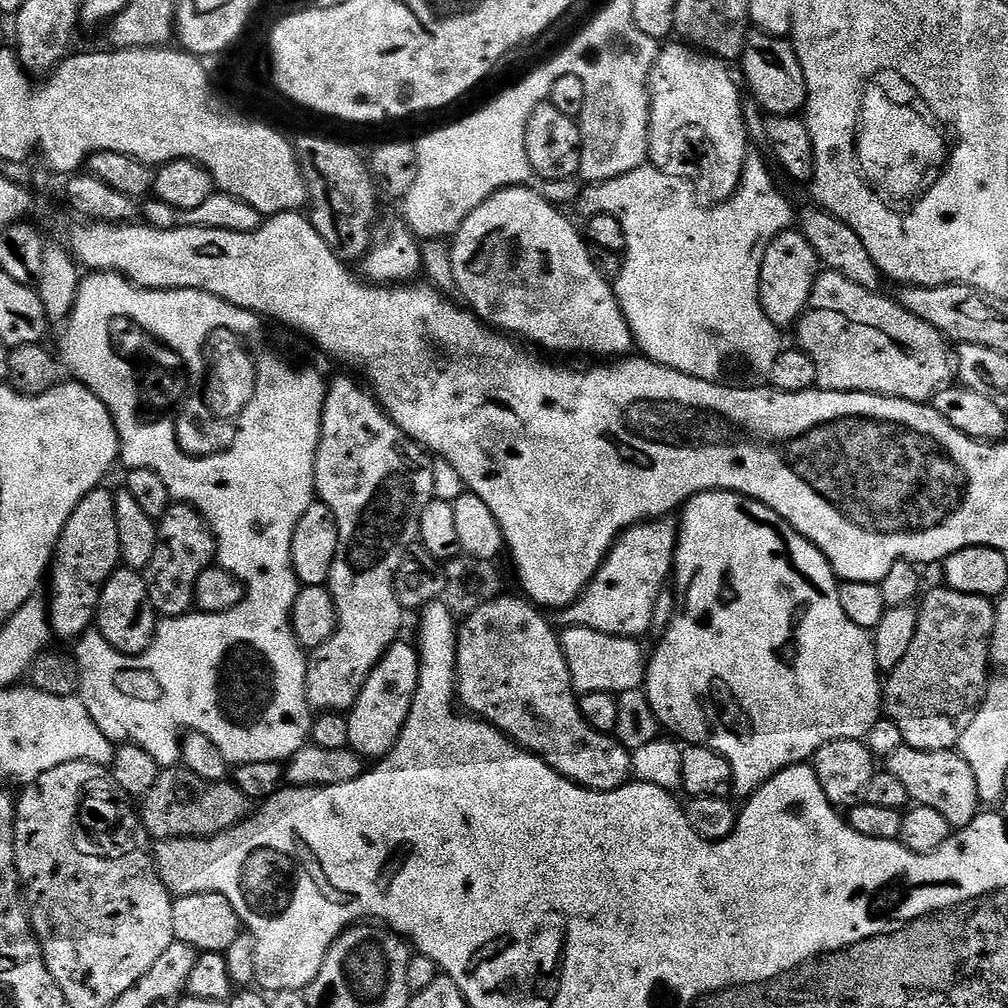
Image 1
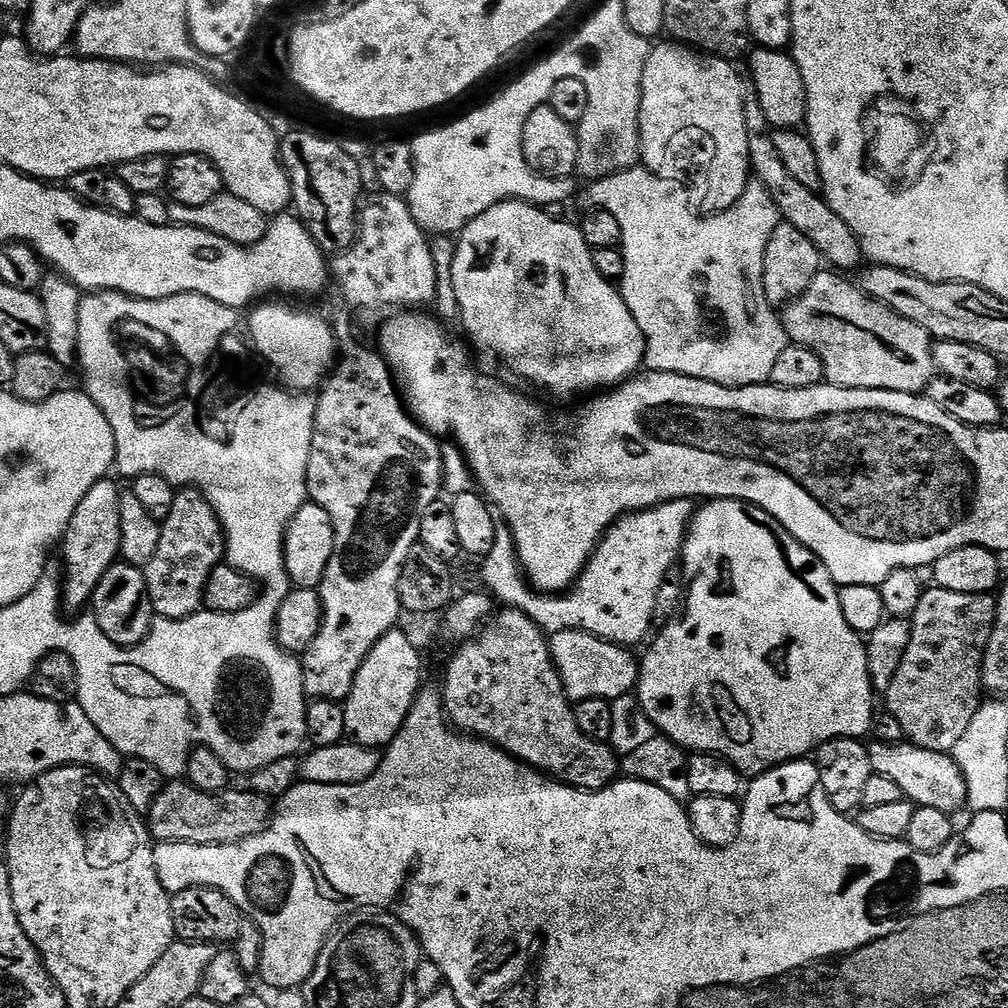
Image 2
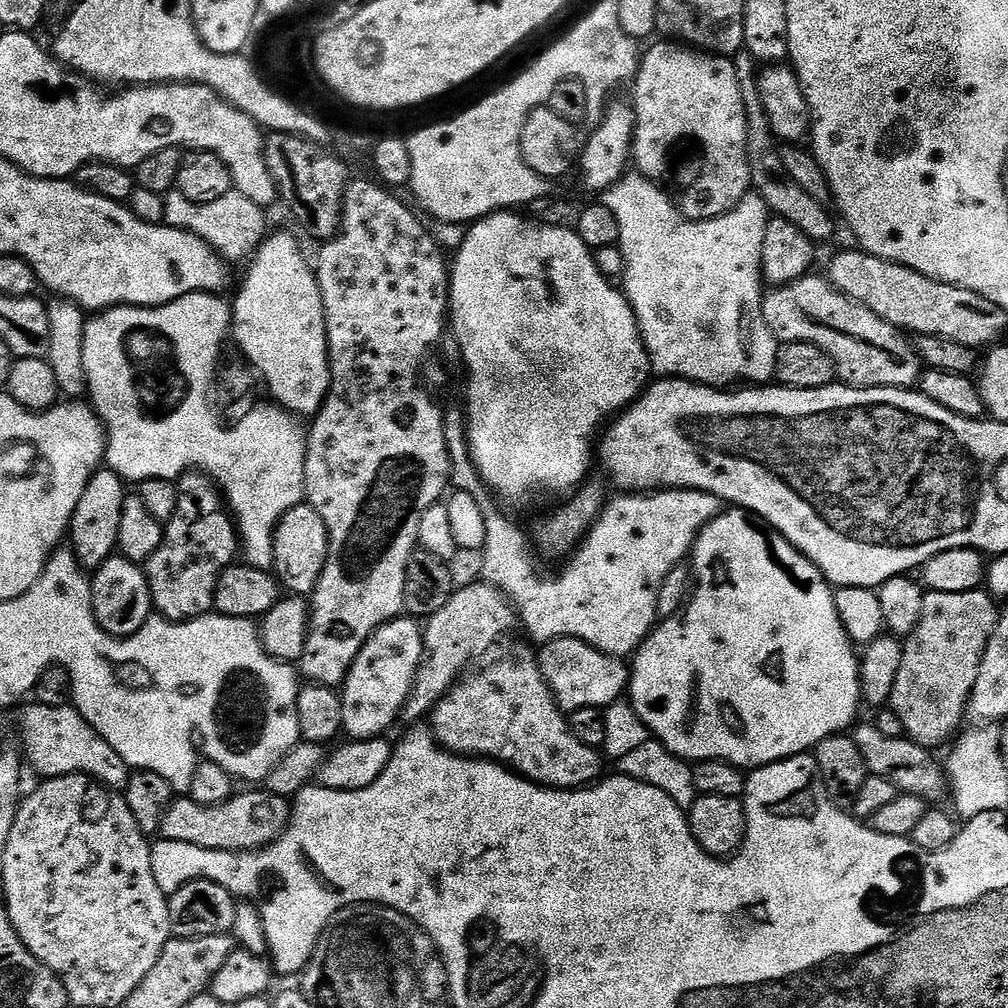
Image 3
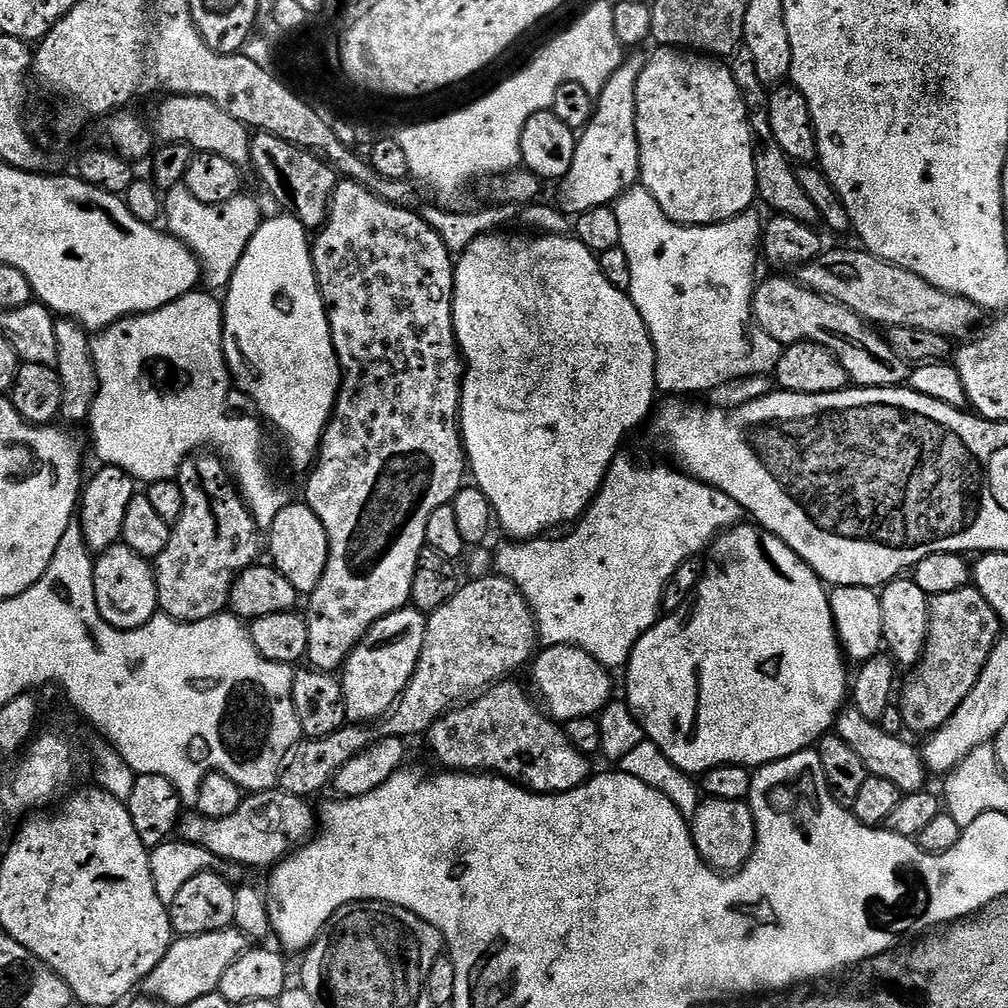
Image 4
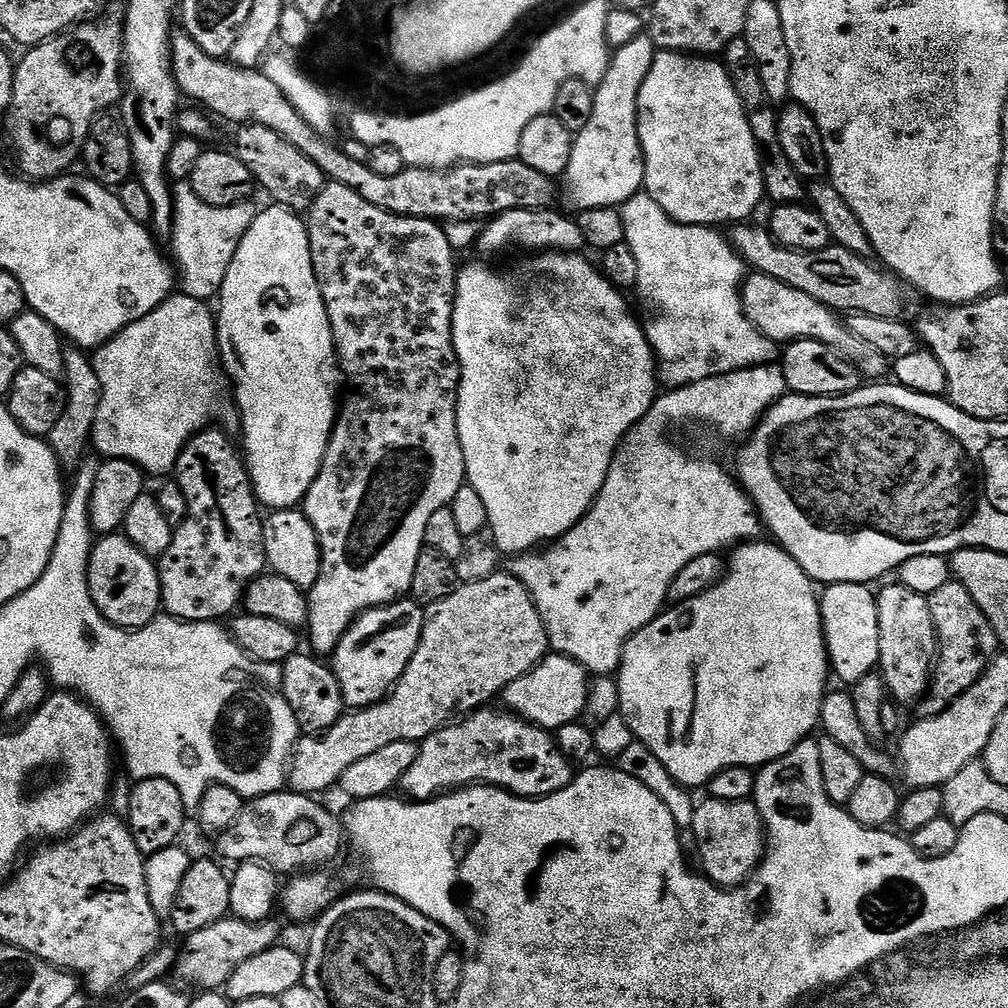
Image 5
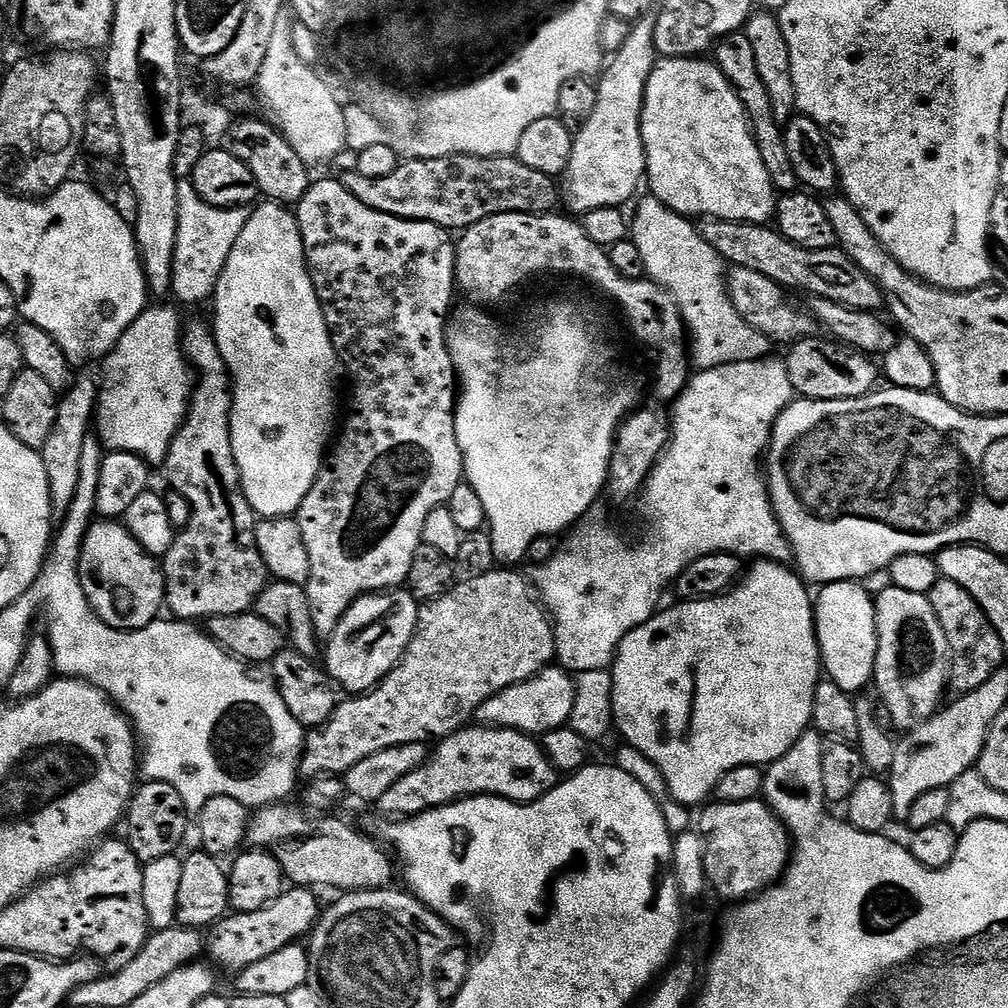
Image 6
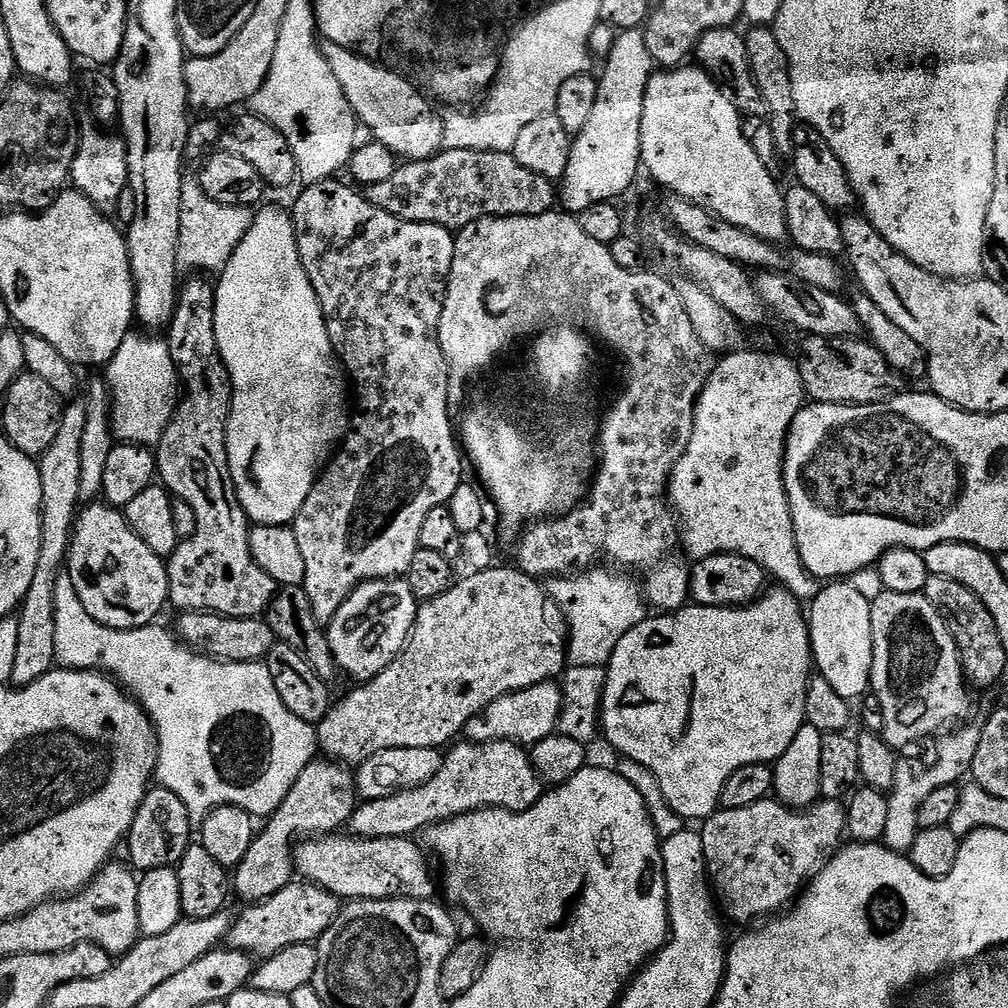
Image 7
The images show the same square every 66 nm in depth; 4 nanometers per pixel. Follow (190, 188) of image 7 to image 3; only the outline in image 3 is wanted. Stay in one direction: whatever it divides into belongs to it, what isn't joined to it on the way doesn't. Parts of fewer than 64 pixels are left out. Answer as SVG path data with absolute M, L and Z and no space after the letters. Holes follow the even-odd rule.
M233 190L214 202L190 202L180 192L171 191L164 196L164 224L169 228L181 228L183 232L202 238L225 262L247 261L269 235L265 209L259 208L246 194Z

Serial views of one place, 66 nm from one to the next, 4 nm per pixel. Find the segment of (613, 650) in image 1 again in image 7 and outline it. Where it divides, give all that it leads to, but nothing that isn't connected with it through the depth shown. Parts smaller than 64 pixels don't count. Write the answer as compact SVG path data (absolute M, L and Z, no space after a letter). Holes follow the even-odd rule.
M547 680L538 686L518 690L490 702L484 713L474 714L466 729L466 736L471 743L498 742L509 740L515 744L531 746L557 731L560 711L563 706L563 690L559 683Z

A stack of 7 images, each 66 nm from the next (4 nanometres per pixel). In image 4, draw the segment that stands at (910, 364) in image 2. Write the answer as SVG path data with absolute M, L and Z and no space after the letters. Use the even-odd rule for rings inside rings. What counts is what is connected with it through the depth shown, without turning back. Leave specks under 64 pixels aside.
M776 274L773 280L757 283L754 288L752 297L752 314L756 317L756 324L762 330L766 330L766 334L770 334L770 338L774 338L781 346L790 344L798 344L801 340L809 340L818 346L822 346L826 350L830 350L830 354L834 354L834 358L844 367L849 381L853 385L861 388L886 388L889 386L900 386L906 380L906 364L898 358L898 354L894 354L894 350L890 347L887 339L883 335L880 336L875 327L869 324L867 320L863 320L858 314L854 314L846 306L835 304L833 300L828 300L824 296L820 296L816 292L812 292L803 284L795 279L783 280L783 275Z

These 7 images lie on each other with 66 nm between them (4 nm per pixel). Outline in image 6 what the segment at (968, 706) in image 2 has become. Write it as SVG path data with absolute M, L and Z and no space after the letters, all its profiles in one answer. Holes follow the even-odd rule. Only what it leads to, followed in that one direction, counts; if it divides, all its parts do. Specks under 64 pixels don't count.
M941 578L926 595L930 606L934 606L934 614L938 614L938 622L942 622L942 630L946 630L951 691L963 694L978 690L982 682L990 679L999 668L1005 667L1006 650L1002 646L1002 638L998 638L998 630L990 626L990 618L986 618L982 606L978 606L978 602L974 602L974 598L958 586L958 582Z

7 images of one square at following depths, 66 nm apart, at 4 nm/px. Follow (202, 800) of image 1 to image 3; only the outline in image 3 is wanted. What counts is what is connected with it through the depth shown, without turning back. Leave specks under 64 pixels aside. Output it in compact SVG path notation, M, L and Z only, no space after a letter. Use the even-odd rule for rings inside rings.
M267 790L261 792L244 792L232 795L228 801L218 806L202 806L191 798L173 799L160 817L159 835L170 842L186 842L190 846L198 846L206 850L220 850L222 852L255 852L258 848L265 848L273 844L288 826L290 804L283 796L273 796Z

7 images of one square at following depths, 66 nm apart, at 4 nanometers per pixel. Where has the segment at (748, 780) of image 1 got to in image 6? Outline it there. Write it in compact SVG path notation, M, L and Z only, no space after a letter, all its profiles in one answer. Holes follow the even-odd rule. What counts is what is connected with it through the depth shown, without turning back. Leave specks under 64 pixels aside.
M757 559L756 564L752 569L743 573L742 579L737 583L736 587L725 592L722 596L711 596L705 600L686 600L683 602L676 602L673 608L665 607L663 610L657 611L655 616L652 616L644 624L639 624L636 629L630 634L626 634L626 638L618 646L616 651L616 659L612 661L611 673L613 678L613 721L615 731L620 731L624 735L623 743L629 748L638 750L642 754L646 754L646 758L650 758L650 762L654 762L654 766L658 766L658 770L662 770L662 778L665 779L666 786L669 788L669 794L678 803L685 806L693 806L692 804L703 805L715 793L718 782L722 778L722 774L726 774L730 770L734 770L743 764L758 764L767 766L773 764L778 758L782 758L789 750L790 746L794 746L794 742L798 742L798 738L802 738L802 734L809 731L812 724L812 711L814 710L814 694L816 688L822 679L822 665L820 662L820 647L816 641L816 614L814 611L814 600L810 595L808 596L809 585L791 567L776 563L775 560L761 560Z

